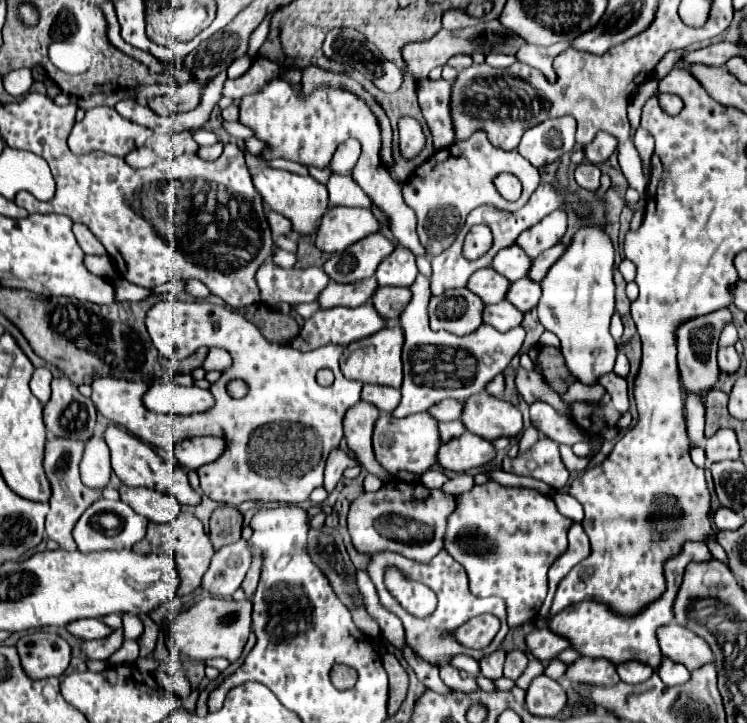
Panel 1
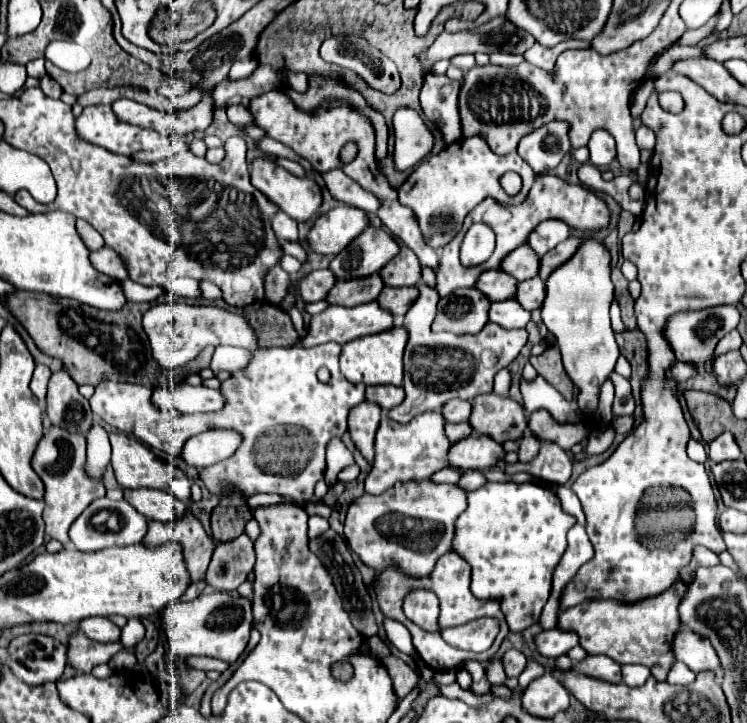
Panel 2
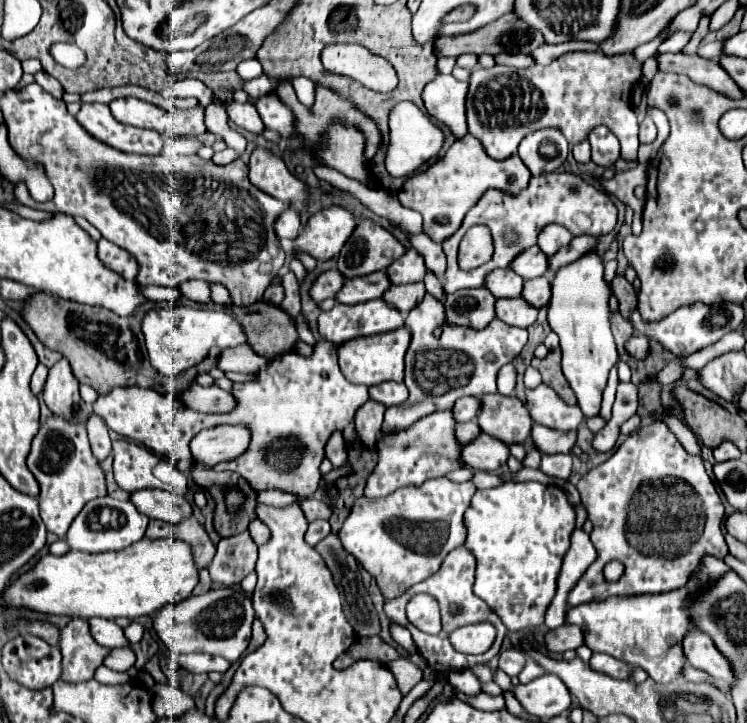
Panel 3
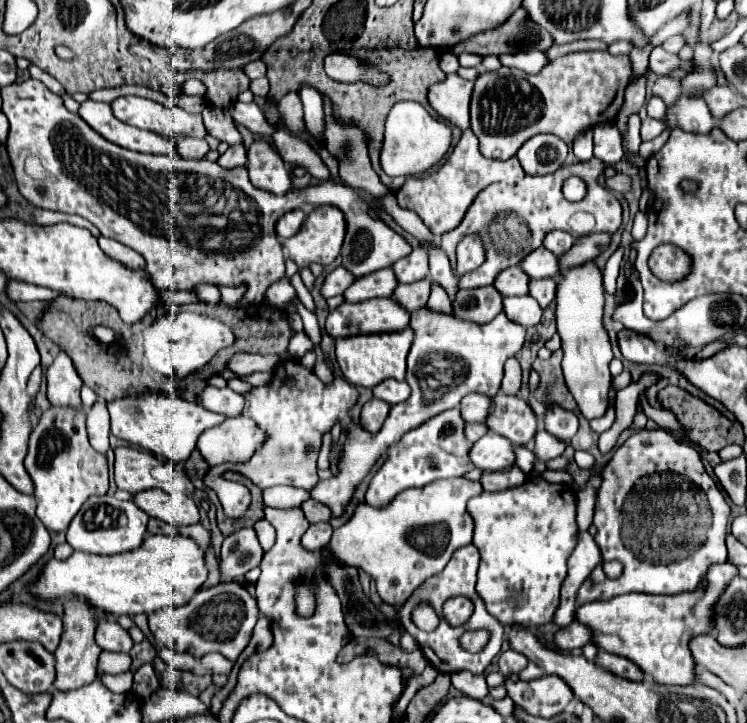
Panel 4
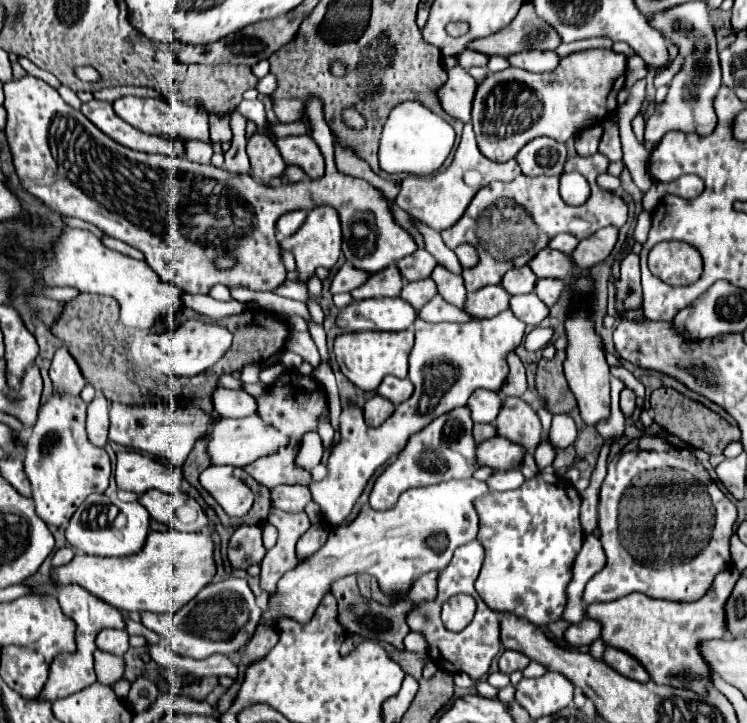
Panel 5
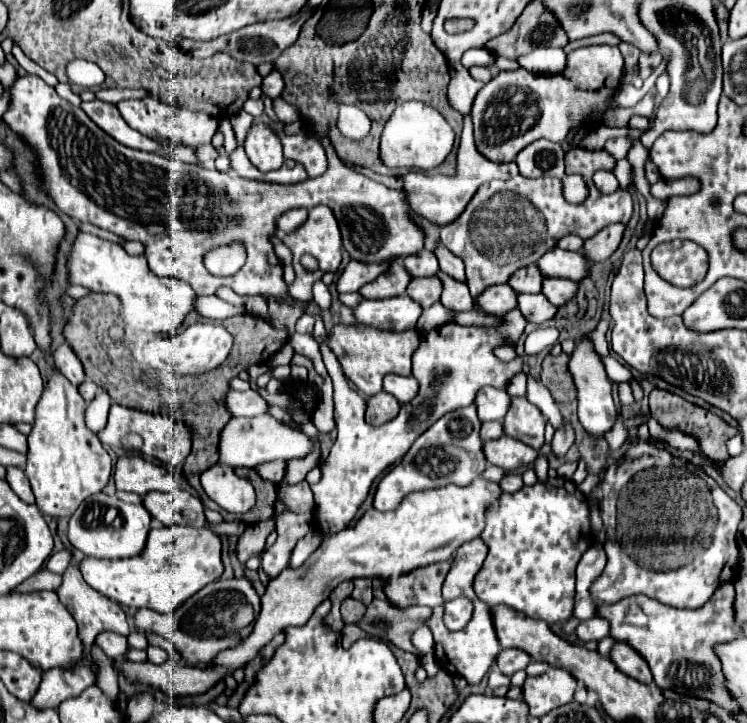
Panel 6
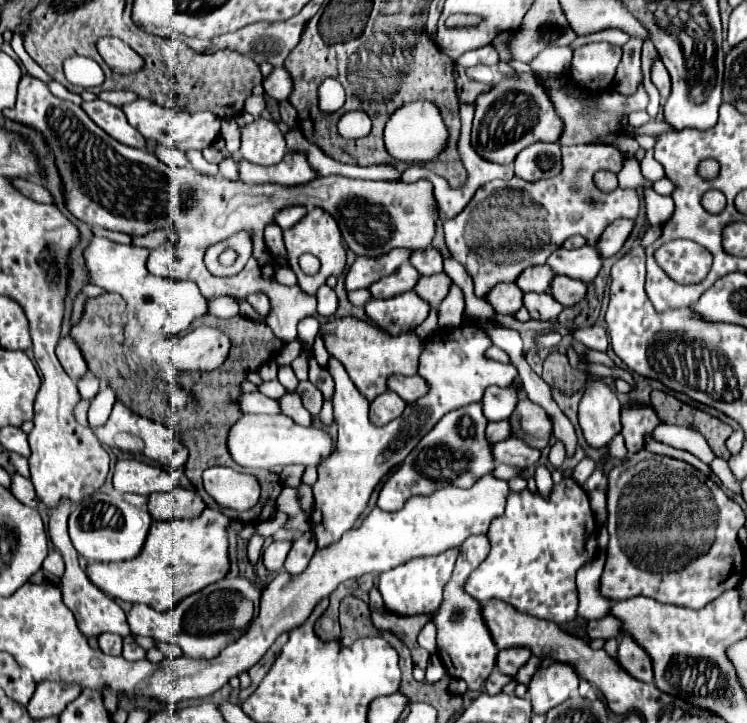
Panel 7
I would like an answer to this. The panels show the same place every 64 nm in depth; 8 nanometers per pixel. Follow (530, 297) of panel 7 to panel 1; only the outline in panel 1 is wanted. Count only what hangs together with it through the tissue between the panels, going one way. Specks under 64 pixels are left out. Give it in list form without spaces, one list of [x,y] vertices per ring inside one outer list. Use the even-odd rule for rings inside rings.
[[[502,300],[498,304],[492,304],[492,306],[486,306],[484,308],[484,314],[482,314],[482,320],[484,324],[490,324],[490,326],[496,326],[496,330],[500,332],[506,332],[510,328],[516,328],[520,326],[522,322],[522,312],[516,310],[510,302]]]

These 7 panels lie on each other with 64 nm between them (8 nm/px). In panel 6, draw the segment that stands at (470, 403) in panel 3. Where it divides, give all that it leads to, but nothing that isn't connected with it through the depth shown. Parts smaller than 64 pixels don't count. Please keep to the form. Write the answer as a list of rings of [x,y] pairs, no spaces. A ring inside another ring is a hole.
[[[486,386],[484,390],[480,390],[480,394],[476,394],[474,404],[476,404],[476,410],[478,410],[478,418],[482,422],[502,420],[508,406],[510,406],[510,396],[506,394],[506,390]]]

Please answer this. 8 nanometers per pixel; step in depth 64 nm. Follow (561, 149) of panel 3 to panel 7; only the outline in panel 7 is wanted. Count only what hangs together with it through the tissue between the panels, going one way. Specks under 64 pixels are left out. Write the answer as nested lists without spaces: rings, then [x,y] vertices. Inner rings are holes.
[[[536,142],[528,146],[528,150],[522,150],[516,156],[514,172],[522,180],[542,180],[552,178],[560,174],[562,170],[562,156],[560,156],[560,144],[550,142]]]

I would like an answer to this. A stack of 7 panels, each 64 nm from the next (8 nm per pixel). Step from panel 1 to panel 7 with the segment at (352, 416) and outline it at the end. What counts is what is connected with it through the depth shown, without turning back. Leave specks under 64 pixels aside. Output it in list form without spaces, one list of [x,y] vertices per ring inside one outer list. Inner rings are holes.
[[[384,392],[370,402],[370,422],[376,426],[384,426],[390,420],[398,418],[404,412],[404,408],[406,404],[398,394]]]

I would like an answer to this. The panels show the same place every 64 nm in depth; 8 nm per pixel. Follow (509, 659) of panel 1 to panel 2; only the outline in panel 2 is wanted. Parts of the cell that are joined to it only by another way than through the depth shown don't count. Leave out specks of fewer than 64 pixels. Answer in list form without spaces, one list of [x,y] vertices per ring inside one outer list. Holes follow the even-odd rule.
[[[508,650],[504,656],[502,656],[502,664],[504,664],[504,670],[506,670],[506,676],[518,676],[522,674],[524,666],[526,666],[526,656],[518,650]]]

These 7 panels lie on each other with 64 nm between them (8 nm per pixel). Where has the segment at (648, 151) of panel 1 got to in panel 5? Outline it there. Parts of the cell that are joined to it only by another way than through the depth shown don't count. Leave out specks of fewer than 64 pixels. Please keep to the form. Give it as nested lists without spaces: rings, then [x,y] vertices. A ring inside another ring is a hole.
[[[688,2],[672,10],[666,10],[664,14],[656,14],[650,26],[660,30],[666,40],[678,46],[680,54],[686,58],[686,64],[682,72],[674,76],[669,84],[666,100],[646,120],[644,140],[656,144],[666,132],[672,132],[672,130],[696,132],[704,136],[712,134],[712,130],[716,128],[716,114],[712,108],[712,100],[720,88],[720,64],[718,64],[714,28],[708,16],[706,2]]]

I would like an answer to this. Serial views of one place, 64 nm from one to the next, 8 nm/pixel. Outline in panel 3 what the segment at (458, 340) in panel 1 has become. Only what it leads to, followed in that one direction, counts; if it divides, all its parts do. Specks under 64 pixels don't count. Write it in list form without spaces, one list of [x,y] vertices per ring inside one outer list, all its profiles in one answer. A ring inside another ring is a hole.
[[[432,294],[424,296],[420,306],[414,306],[404,324],[412,332],[412,340],[406,352],[406,378],[404,384],[410,392],[408,400],[400,406],[386,410],[384,430],[400,430],[414,424],[418,418],[432,414],[436,410],[450,410],[452,404],[462,396],[482,396],[496,392],[496,374],[498,370],[512,362],[528,340],[524,328],[506,326],[500,320],[492,320],[482,330],[472,328],[444,328],[440,336],[434,334],[434,328],[442,322],[442,302]]]

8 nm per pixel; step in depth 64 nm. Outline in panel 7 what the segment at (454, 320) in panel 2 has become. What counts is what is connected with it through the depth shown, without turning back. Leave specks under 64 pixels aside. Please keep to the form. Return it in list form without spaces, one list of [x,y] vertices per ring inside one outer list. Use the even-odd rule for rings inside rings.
[[[496,284],[486,300],[498,314],[514,314],[522,308],[522,290],[516,284]]]

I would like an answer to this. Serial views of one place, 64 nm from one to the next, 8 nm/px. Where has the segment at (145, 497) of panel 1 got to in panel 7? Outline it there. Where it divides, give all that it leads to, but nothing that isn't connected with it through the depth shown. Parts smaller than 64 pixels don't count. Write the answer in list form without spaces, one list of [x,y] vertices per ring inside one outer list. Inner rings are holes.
[[[174,488],[172,492],[156,492],[148,496],[148,512],[154,520],[184,520],[202,514],[206,504],[202,498],[184,488]]]

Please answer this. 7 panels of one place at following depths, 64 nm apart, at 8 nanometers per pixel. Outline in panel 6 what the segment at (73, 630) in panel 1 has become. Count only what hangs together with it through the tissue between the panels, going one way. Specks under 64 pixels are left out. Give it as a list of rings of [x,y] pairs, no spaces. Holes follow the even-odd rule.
[[[102,632],[102,634],[98,634],[96,644],[98,644],[112,660],[122,660],[122,654],[126,654],[126,650],[128,650],[126,636],[116,634],[116,632]]]

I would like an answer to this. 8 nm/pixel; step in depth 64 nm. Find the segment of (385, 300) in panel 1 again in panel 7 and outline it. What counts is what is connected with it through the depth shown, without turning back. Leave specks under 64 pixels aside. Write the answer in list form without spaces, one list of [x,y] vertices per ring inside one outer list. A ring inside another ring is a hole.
[[[444,272],[432,276],[420,276],[420,282],[414,286],[414,292],[420,294],[420,298],[426,298],[426,302],[434,308],[444,300],[450,284],[452,280]]]

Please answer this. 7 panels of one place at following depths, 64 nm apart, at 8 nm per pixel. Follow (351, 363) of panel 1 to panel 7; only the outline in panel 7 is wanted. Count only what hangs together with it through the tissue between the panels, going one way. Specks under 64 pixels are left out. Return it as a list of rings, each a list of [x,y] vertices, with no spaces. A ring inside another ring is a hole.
[[[340,318],[328,324],[322,324],[322,332],[324,332],[326,350],[344,364],[354,386],[368,400],[374,400],[378,394],[386,392],[388,376],[392,374],[414,376],[416,374],[418,356],[422,352],[422,340],[416,336],[416,332],[404,332],[404,334],[392,336],[380,330],[378,326],[356,320],[356,318]]]

